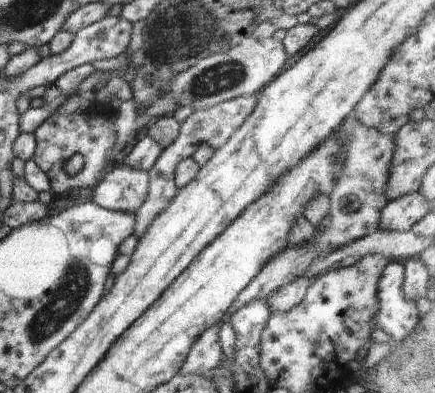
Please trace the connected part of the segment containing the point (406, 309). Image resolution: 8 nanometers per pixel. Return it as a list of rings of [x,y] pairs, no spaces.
[[[388,262],[378,282],[378,311],[375,327],[392,337],[392,343],[404,341],[414,331],[419,312],[403,290],[403,262]]]

